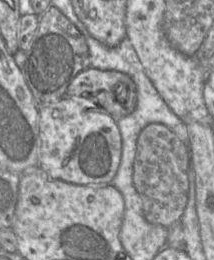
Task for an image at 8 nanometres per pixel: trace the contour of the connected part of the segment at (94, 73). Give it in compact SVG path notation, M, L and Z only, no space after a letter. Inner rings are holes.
M93 67L81 71L74 77L67 88L66 96L82 96L91 99L99 107L93 109L110 114L115 119L132 113L137 104L136 86L130 76L115 70L100 70ZM119 85L128 89L127 99L124 103L119 102L116 98L115 88Z

